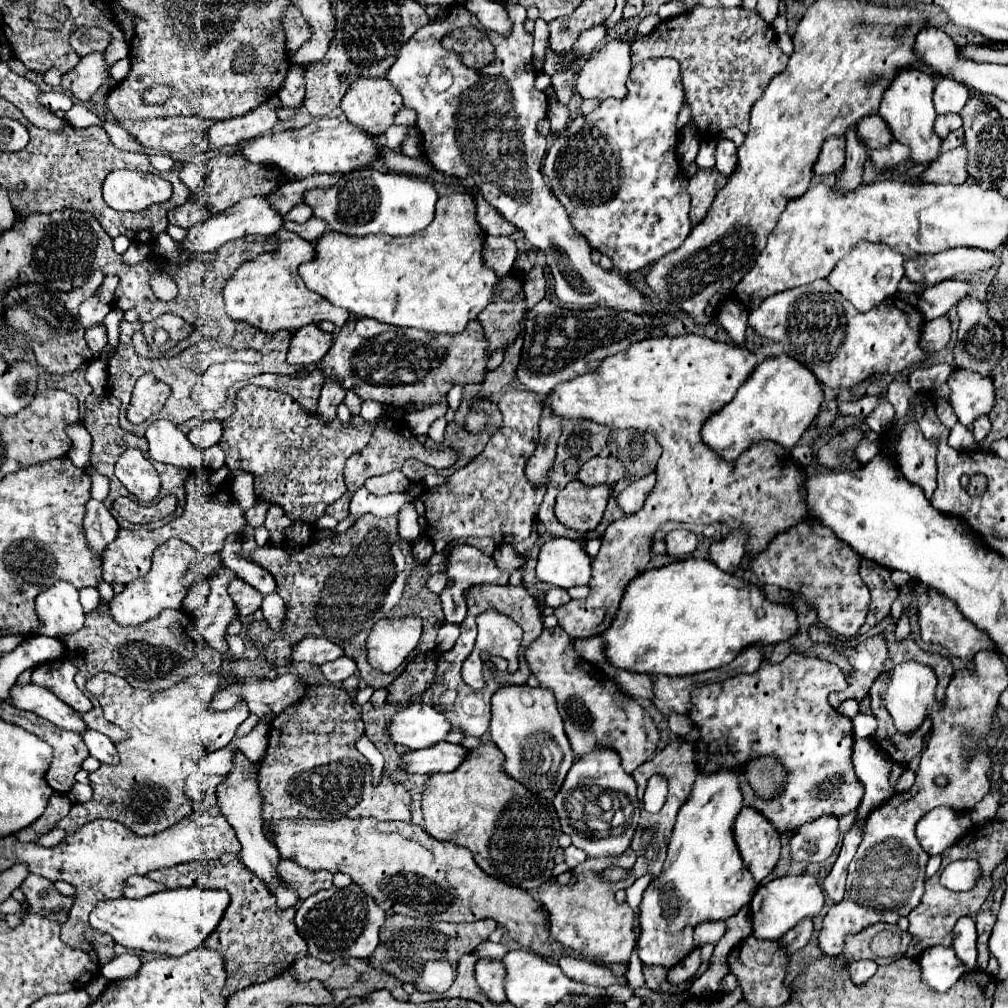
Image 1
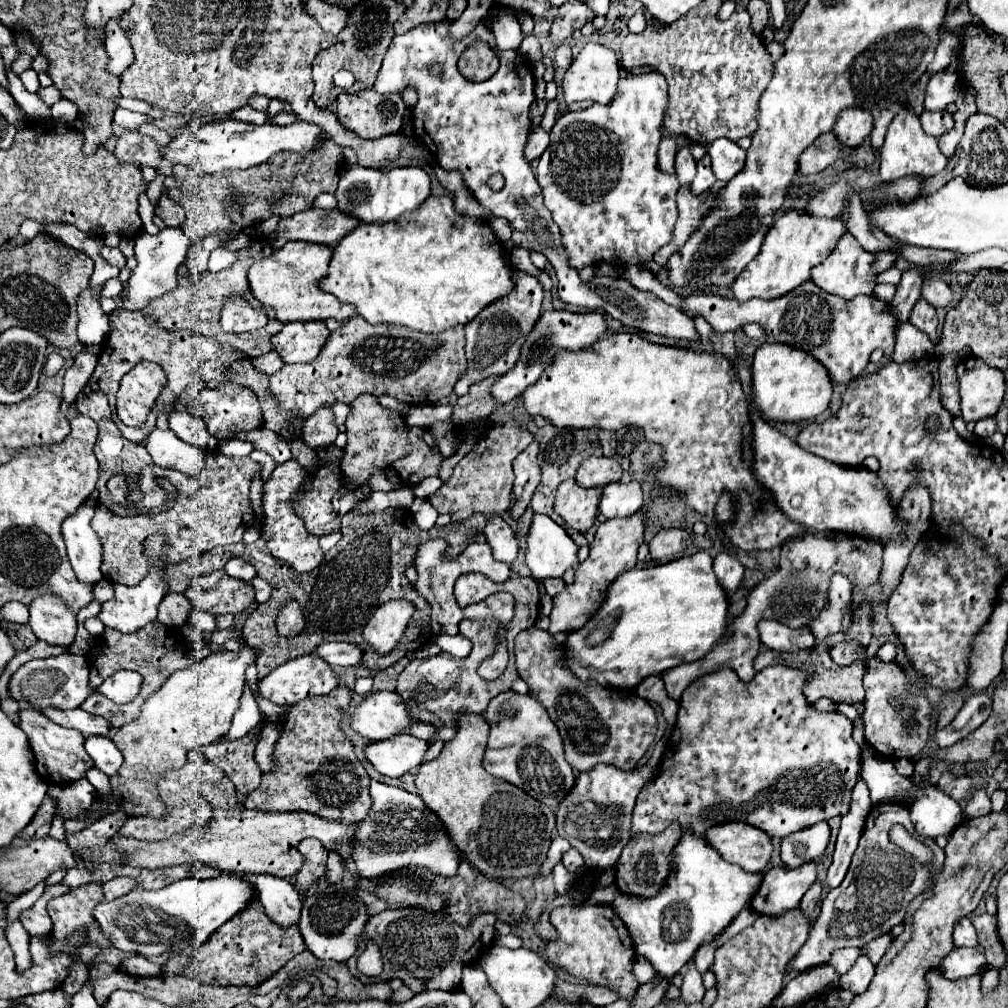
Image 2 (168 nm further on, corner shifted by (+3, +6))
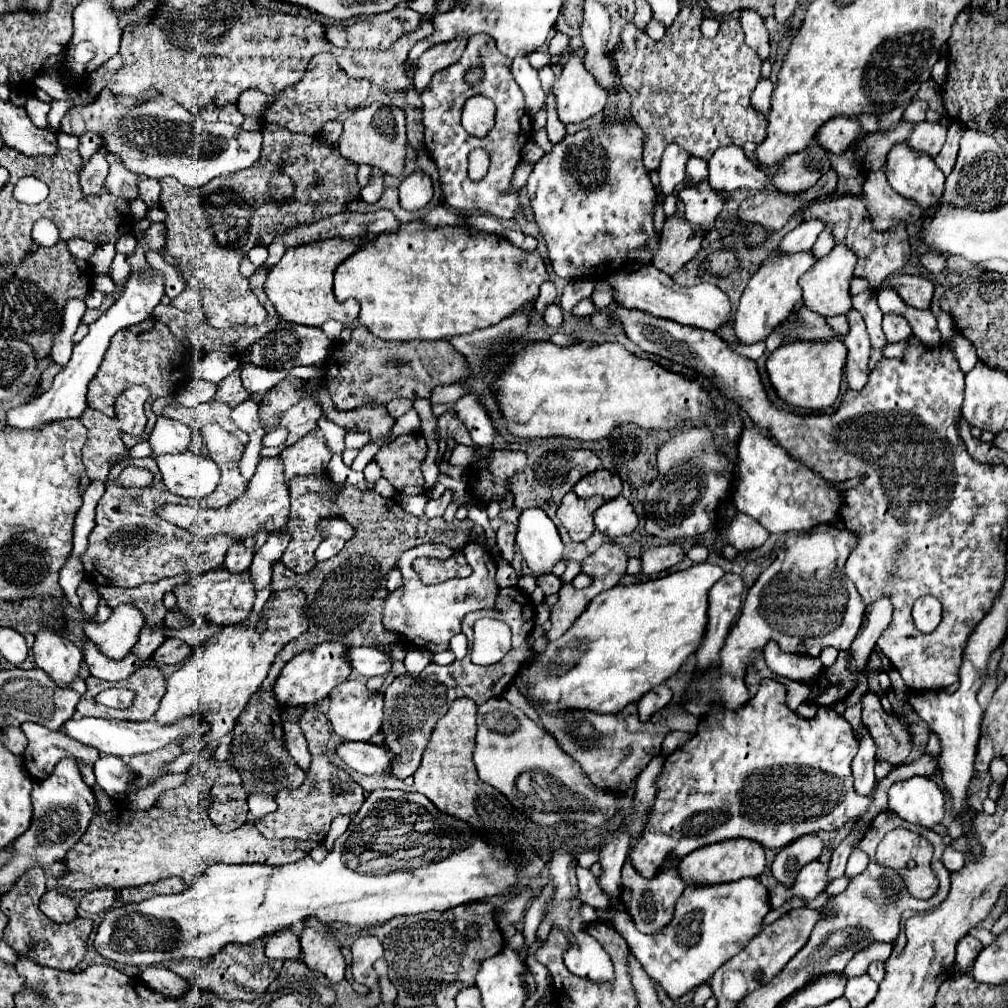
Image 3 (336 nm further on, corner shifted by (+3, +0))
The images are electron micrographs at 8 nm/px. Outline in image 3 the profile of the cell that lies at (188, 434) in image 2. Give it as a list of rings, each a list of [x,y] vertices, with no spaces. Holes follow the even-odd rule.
[[[158,419],[148,441],[152,445],[154,455],[184,453],[190,447],[192,437],[194,433],[186,423],[174,419]]]

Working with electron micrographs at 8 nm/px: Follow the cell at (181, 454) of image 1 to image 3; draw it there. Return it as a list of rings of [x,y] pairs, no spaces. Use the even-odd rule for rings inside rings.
[[[192,451],[158,455],[156,463],[162,471],[166,487],[174,495],[204,499],[218,485],[218,465],[212,459],[194,455]]]

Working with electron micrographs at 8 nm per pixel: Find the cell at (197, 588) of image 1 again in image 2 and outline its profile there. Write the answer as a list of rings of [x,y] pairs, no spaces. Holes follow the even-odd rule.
[[[168,593],[160,607],[158,607],[158,617],[154,619],[156,623],[164,627],[182,627],[188,621],[188,615],[192,611],[192,605],[184,593]]]

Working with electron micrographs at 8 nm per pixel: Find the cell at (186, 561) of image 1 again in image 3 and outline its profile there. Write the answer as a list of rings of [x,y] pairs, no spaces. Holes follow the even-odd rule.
[[[122,603],[112,609],[106,623],[86,623],[84,635],[92,639],[102,653],[112,659],[122,659],[138,641],[144,627],[144,613],[132,603]]]

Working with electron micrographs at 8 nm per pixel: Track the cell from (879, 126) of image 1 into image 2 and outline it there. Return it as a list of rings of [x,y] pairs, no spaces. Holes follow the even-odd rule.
[[[844,109],[844,113],[838,115],[838,121],[834,123],[832,133],[842,141],[842,145],[856,147],[862,145],[862,141],[870,135],[874,125],[874,119],[870,111],[864,109]]]

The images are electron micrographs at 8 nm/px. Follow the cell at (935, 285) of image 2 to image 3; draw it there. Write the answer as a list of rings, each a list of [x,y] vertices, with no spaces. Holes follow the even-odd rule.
[[[894,275],[892,287],[898,291],[906,305],[916,309],[930,309],[930,301],[934,295],[934,283],[930,279],[916,275]]]

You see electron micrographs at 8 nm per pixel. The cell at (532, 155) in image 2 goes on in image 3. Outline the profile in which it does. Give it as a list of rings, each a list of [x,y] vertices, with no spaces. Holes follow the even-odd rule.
[[[520,161],[520,165],[516,167],[516,173],[514,173],[514,177],[512,177],[512,185],[514,187],[524,187],[526,185],[526,181],[528,181],[528,177],[530,177],[530,171],[534,169],[534,163],[530,163],[530,161]]]

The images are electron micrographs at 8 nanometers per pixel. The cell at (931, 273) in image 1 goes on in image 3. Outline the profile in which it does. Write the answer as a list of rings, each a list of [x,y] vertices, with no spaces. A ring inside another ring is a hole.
[[[888,313],[888,315],[884,315],[884,335],[886,335],[888,343],[896,343],[896,341],[902,341],[908,335],[912,335],[912,329],[910,329],[908,321],[902,319],[902,315]]]

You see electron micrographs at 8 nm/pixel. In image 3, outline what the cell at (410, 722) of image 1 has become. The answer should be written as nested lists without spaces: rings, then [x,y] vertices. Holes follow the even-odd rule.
[[[346,681],[330,693],[330,711],[328,719],[334,733],[346,741],[370,741],[374,733],[382,729],[384,719],[384,695],[378,691],[368,691],[360,681]]]

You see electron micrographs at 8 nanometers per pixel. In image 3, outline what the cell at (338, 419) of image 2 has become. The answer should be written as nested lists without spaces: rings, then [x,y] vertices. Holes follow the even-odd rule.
[[[322,417],[322,419],[318,421],[318,427],[322,429],[326,443],[330,443],[330,451],[332,451],[332,453],[344,451],[344,437],[346,437],[346,431],[344,431],[340,425],[336,425],[336,423],[332,423],[330,419]]]

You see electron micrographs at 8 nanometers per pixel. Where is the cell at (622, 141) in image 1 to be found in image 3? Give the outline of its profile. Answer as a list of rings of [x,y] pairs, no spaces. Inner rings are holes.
[[[614,119],[614,123],[592,125],[574,135],[566,135],[534,165],[526,183],[528,199],[558,277],[602,277],[602,271],[618,271],[628,263],[626,251],[650,251],[654,255],[660,249],[660,233],[654,229],[656,191],[642,163],[642,153],[640,125],[634,119]]]

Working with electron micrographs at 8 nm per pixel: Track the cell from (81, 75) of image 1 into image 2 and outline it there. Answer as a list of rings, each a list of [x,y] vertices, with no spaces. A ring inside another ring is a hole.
[[[52,85],[52,87],[46,87],[46,89],[38,89],[38,97],[40,97],[46,105],[54,105],[62,95],[60,95],[60,91]]]

